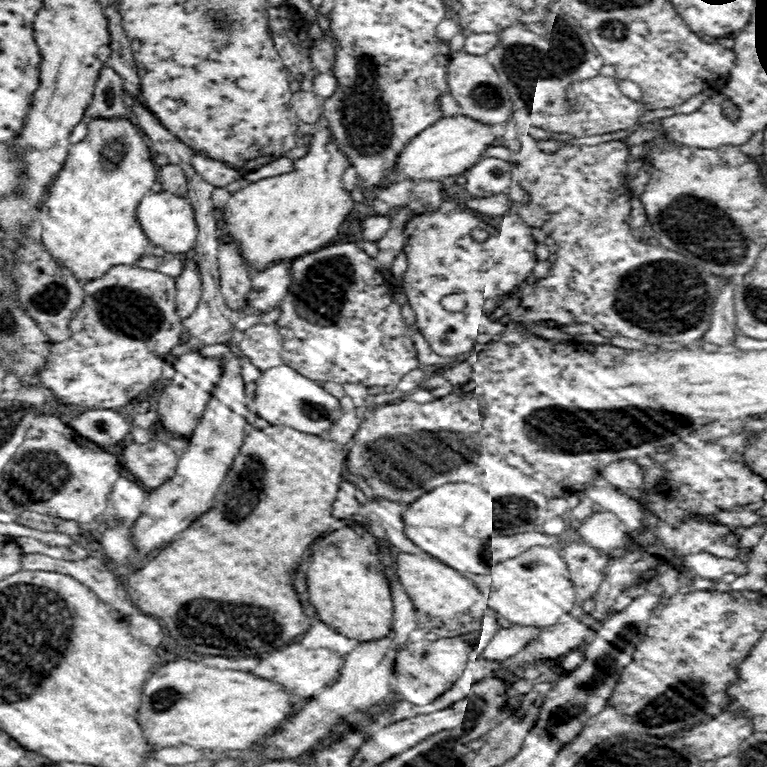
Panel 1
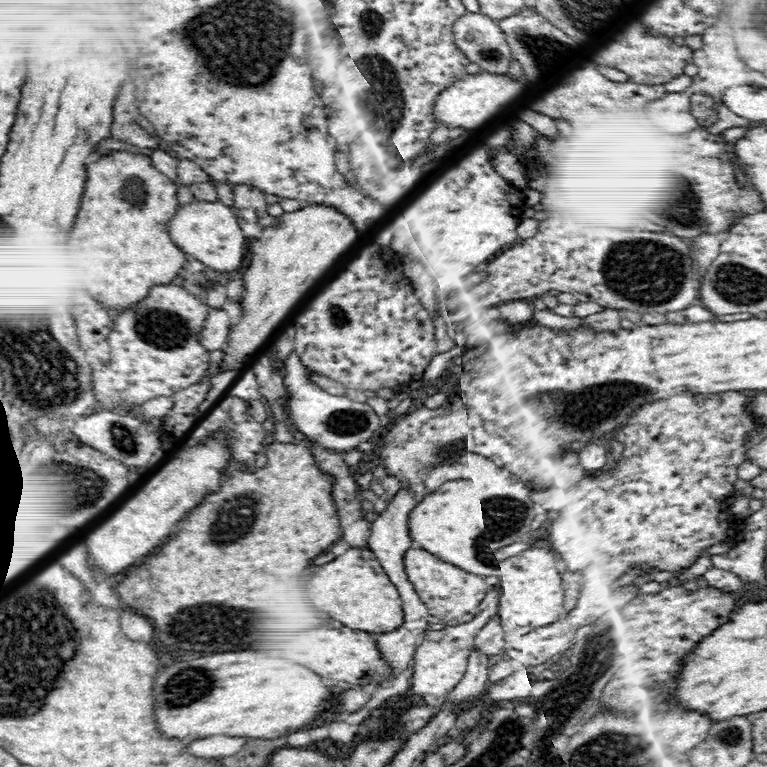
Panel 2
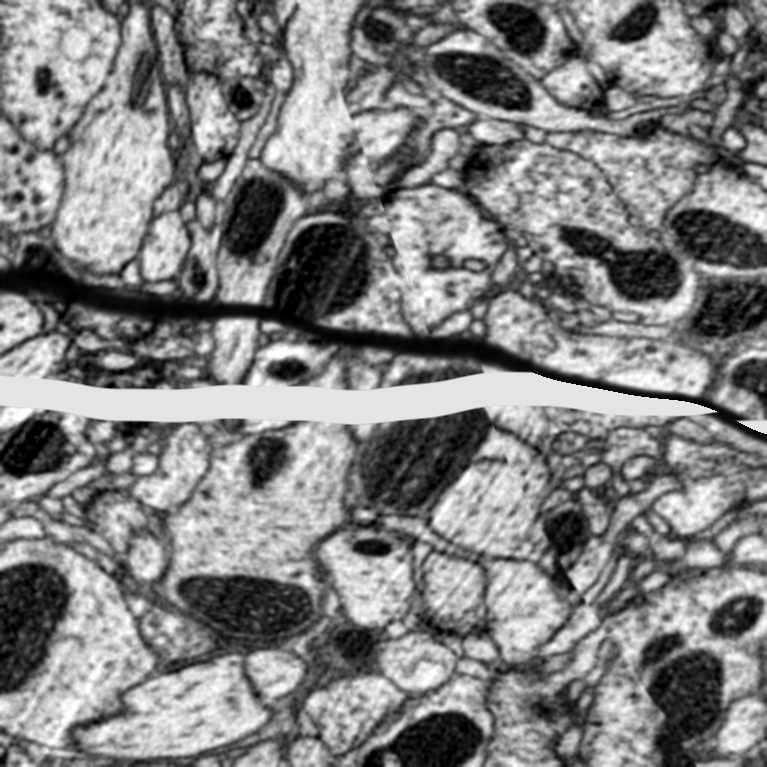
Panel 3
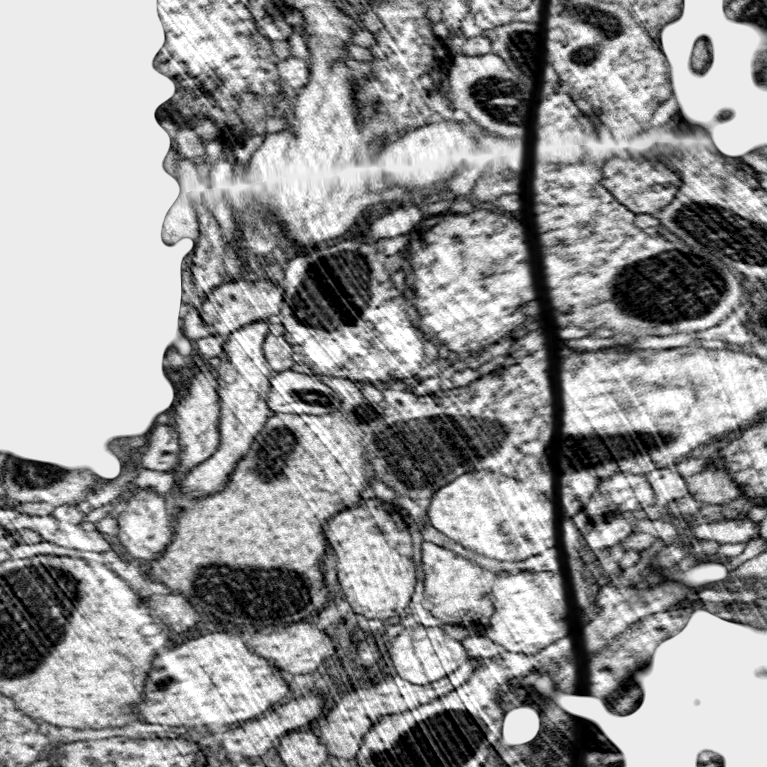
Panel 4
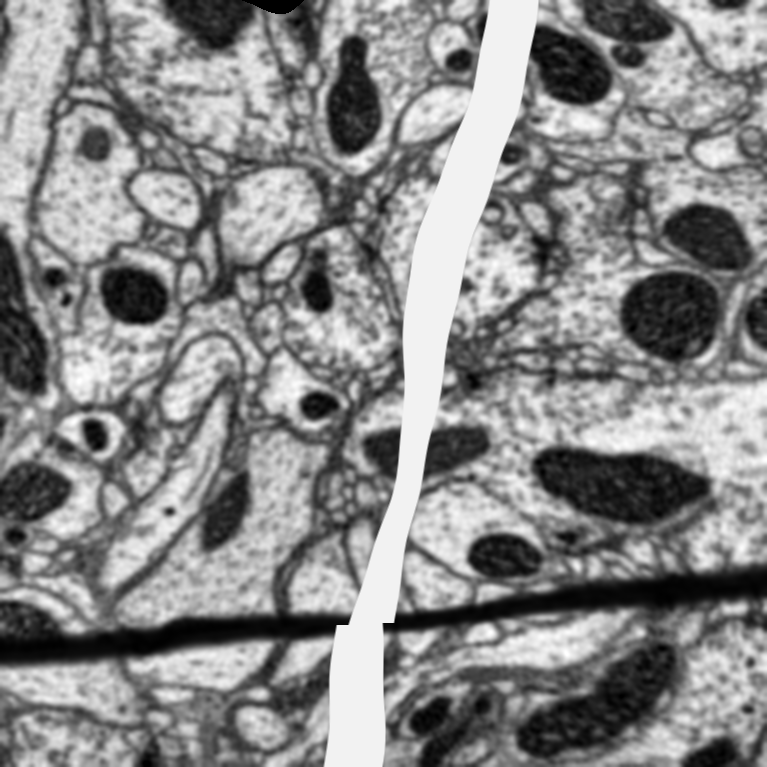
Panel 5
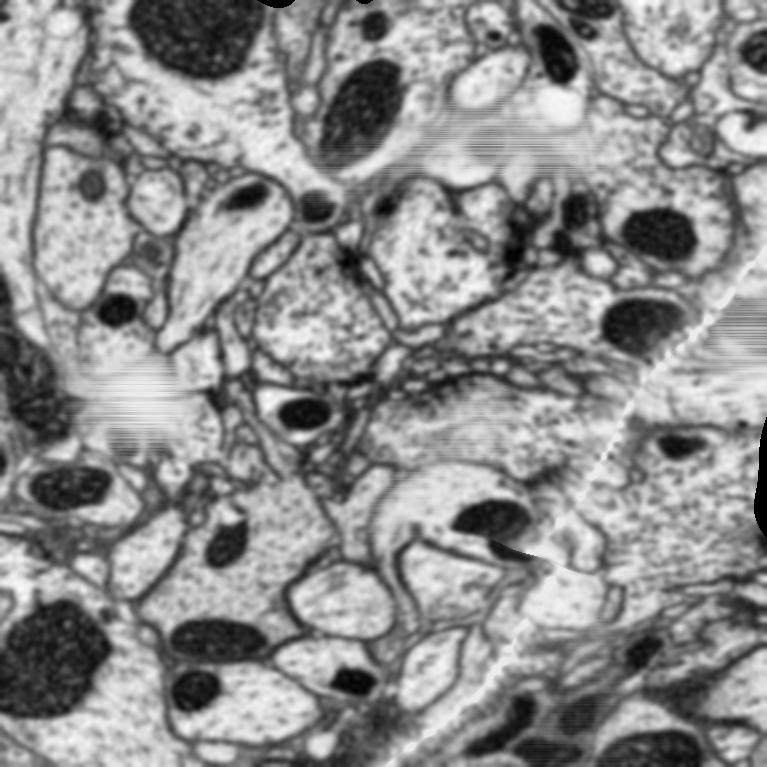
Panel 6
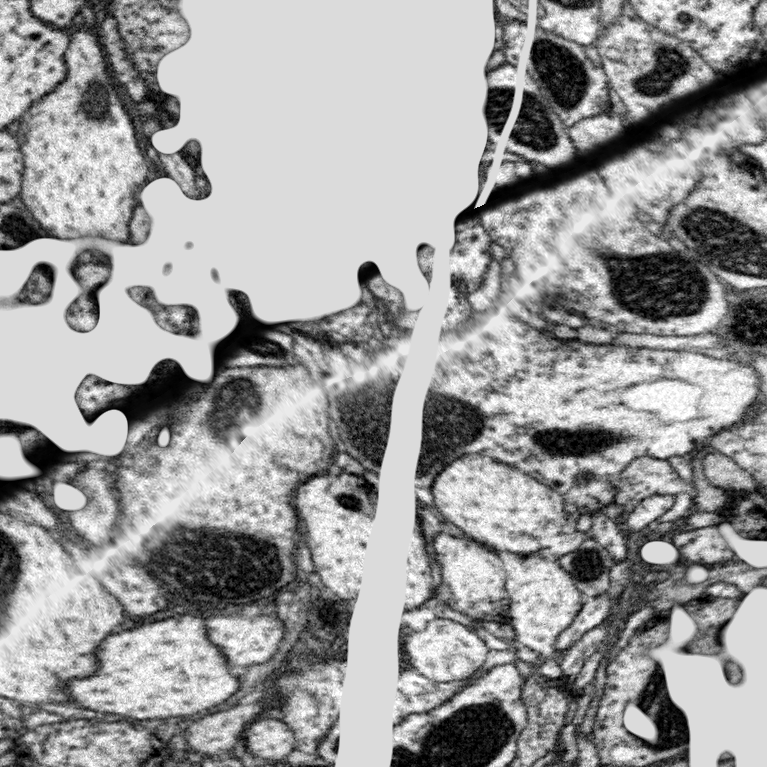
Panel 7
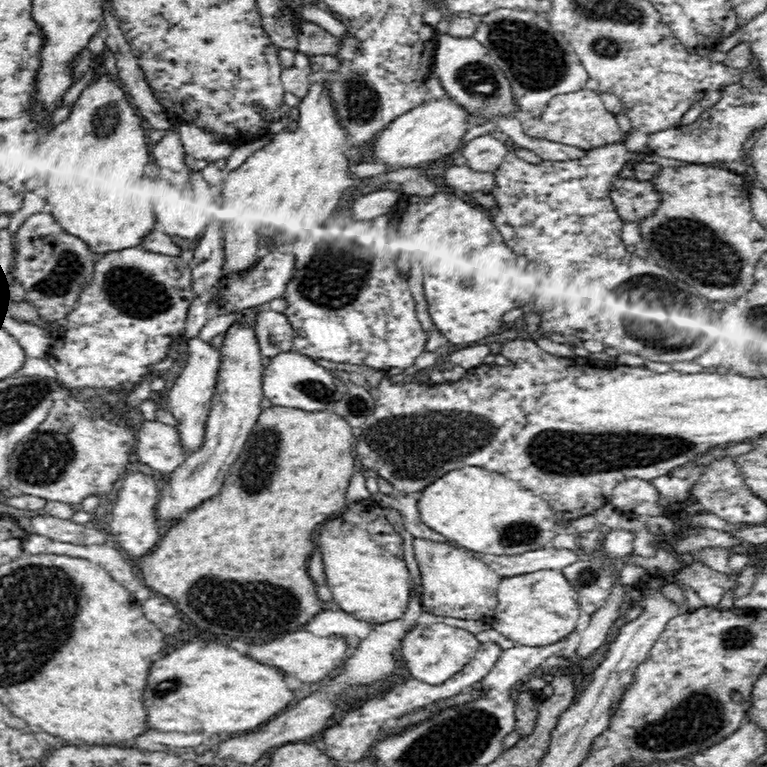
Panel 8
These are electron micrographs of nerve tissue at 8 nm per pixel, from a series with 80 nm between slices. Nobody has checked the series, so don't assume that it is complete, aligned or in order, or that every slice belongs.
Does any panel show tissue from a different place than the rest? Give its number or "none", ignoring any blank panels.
none

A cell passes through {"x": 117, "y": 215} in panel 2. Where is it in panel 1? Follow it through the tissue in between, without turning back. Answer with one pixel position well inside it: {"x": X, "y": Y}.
{"x": 90, "y": 216}

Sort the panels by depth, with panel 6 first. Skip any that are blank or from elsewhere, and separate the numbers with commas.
6, 2, 5, 1, 8, 4, 7, 3

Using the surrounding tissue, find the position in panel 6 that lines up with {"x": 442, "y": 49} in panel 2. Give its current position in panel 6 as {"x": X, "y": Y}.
{"x": 449, "y": 39}

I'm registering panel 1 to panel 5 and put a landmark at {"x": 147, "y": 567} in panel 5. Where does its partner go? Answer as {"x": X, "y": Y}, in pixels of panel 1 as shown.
{"x": 163, "y": 554}

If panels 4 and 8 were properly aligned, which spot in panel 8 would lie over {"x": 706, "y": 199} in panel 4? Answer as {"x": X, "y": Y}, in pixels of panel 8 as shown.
{"x": 693, "y": 219}

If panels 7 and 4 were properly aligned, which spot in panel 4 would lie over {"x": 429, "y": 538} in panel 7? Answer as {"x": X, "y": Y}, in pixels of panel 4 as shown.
{"x": 420, "y": 547}

